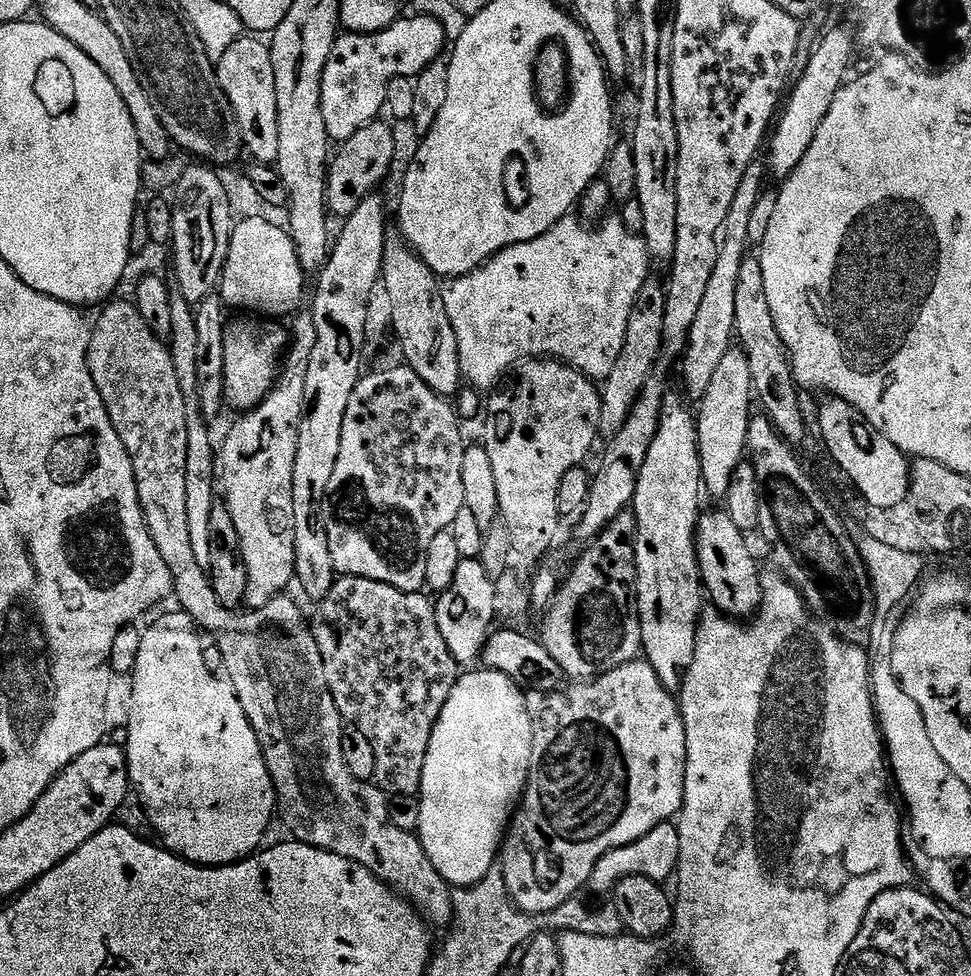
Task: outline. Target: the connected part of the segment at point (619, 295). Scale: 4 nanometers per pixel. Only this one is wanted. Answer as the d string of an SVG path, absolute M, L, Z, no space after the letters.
M575 215L563 216L550 230L546 230L546 234L542 234L530 242L510 246L486 261L480 268L475 268L469 276L458 276L451 281L452 292L451 288L445 291L444 305L446 314L450 314L450 326L454 326L454 334L458 338L460 374L471 387L477 390L492 387L495 389L505 379L506 374L511 373L517 365L533 358L555 358L561 362L567 362L573 368L584 373L588 379L596 382L603 382L609 376L610 370L614 370L614 362L618 362L618 354L622 354L622 346L626 342L626 327L629 326L630 314L634 310L642 286L650 279L650 272L648 272L650 257L643 235L636 233L635 236L618 217L611 216L603 219L598 228L591 228L590 225L583 224L583 222L588 223L583 219L575 220Z

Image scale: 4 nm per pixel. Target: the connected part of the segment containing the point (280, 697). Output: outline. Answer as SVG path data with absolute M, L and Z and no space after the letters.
M113 299L111 302L105 303L99 309L100 317L94 320L91 325L92 337L90 338L90 346L88 347L88 369L94 378L94 386L98 386L98 394L102 394L102 402L108 411L110 422L114 422L114 430L118 430L118 438L122 438L122 446L126 446L126 450L132 459L134 466L134 478L138 486L138 502L144 511L144 521L148 524L150 530L150 538L154 538L154 544L158 546L158 552L162 554L162 562L166 562L166 570L170 570L172 575L172 590L174 600L177 600L182 611L196 623L197 629L209 632L213 636L211 638L214 644L221 648L222 656L225 659L223 671L226 673L227 683L236 691L238 702L242 702L242 710L246 710L246 718L250 722L250 726L254 726L254 734L258 738L258 742L262 746L262 754L266 762L266 770L272 779L272 785L276 791L276 807L278 809L279 819L284 819L284 824L293 832L295 839L301 844L309 844L315 848L321 848L327 852L338 854L342 858L352 861L354 864L361 864L366 870L370 870L380 879L385 886L403 894L417 909L423 910L428 903L432 903L432 920L436 924L453 923L452 914L452 893L447 880L441 876L440 872L430 862L430 858L426 854L426 850L420 845L419 835L407 832L406 830L398 830L398 826L394 826L394 822L390 822L390 810L388 809L389 797L375 783L367 780L359 780L354 778L354 774L350 774L345 760L342 758L342 734L345 730L345 723L340 716L338 706L334 702L334 698L330 694L330 686L326 682L326 670L322 662L322 654L318 650L318 642L312 633L312 626L309 617L304 616L304 612L288 597L288 594L281 594L270 602L266 602L266 606L254 608L251 610L233 610L224 608L222 602L218 602L218 598L214 594L209 577L206 575L205 569L198 566L198 558L194 558L194 549L190 546L190 525L186 519L186 402L182 398L182 390L178 386L178 374L174 374L174 362L172 361L171 347L159 336L156 336L154 330L146 324L146 319L136 308L135 303L124 300Z

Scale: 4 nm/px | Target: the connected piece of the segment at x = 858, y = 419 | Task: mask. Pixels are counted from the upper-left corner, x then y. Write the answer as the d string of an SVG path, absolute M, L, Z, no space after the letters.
M824 398L820 404L820 436L832 460L848 475L848 480L860 491L868 508L892 507L905 503L912 477L909 457L890 438L883 436L850 402Z

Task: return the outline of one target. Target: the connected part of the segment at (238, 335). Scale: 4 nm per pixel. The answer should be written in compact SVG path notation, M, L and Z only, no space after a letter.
M260 318L244 319L248 320L233 319L225 330L224 399L229 407L232 405L240 412L257 408L276 387L282 372L282 361L290 348L285 341L283 323L265 322Z

